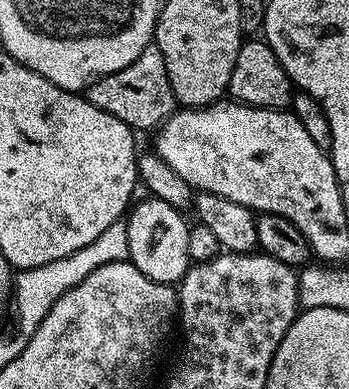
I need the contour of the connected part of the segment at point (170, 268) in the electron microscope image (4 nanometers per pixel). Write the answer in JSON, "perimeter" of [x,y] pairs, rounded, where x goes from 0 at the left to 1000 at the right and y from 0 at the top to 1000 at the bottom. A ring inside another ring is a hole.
{"perimeter":[[[444,509],[418,512],[424,514],[407,517],[401,527],[393,522],[361,555],[367,668],[444,730],[501,733],[524,720],[544,686],[533,643],[542,578],[527,576],[524,560],[516,558],[519,537]]]}

